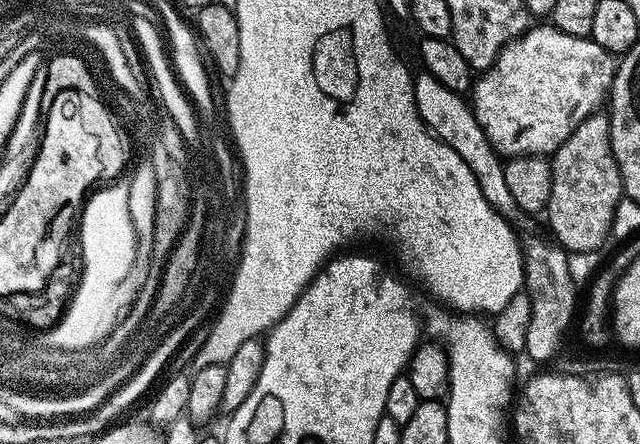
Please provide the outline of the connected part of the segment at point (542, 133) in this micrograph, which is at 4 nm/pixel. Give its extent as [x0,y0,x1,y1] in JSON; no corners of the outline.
[471,24,614,156]

